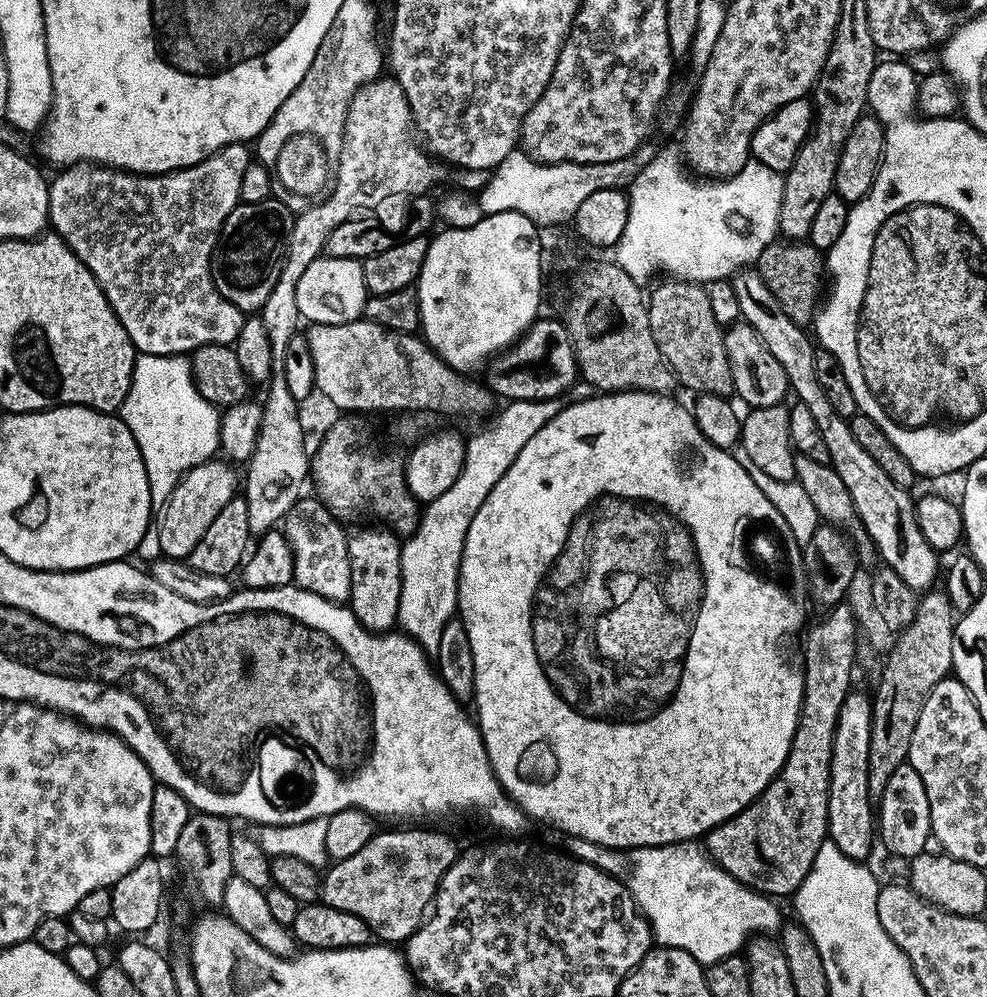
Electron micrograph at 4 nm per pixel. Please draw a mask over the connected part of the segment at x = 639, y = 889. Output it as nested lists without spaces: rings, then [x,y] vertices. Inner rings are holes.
[[[681,842],[678,844],[658,844],[654,848],[634,848],[620,860],[620,872],[625,884],[632,892],[632,897],[636,899],[636,904],[640,907],[640,911],[643,912],[646,919],[648,919],[648,925],[652,928],[652,935],[657,945],[666,948],[677,948],[678,950],[686,950],[686,954],[690,954],[695,960],[705,966],[718,962],[722,958],[727,956],[735,956],[747,945],[748,941],[753,939],[757,934],[772,934],[781,927],[782,919],[780,920],[780,912],[776,909],[777,901],[764,895],[763,892],[756,892],[752,888],[746,887],[742,882],[738,882],[730,874],[726,874],[726,870],[722,870],[718,867],[711,856],[703,847],[699,848],[699,843],[696,842]]]

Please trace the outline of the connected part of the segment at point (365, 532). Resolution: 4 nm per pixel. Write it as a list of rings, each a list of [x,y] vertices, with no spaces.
[[[384,526],[364,528],[348,536],[350,558],[350,594],[347,603],[358,622],[377,634],[391,632],[398,624],[398,602],[402,594],[401,541]]]

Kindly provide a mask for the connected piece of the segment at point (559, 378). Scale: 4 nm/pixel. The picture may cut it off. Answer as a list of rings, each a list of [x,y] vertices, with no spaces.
[[[537,318],[510,348],[505,348],[487,365],[487,387],[501,401],[550,400],[566,393],[578,381],[576,355],[568,327],[559,319]]]

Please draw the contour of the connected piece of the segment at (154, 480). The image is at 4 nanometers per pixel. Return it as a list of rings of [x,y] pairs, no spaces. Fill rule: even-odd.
[[[154,354],[137,355],[136,365],[132,371],[130,390],[124,403],[118,409],[124,425],[134,434],[138,450],[146,466],[146,478],[150,482],[150,498],[153,509],[163,509],[168,499],[174,494],[180,479],[190,471],[220,452],[220,417],[221,409],[217,408],[196,389],[192,380],[192,365],[183,355],[155,356]]]

